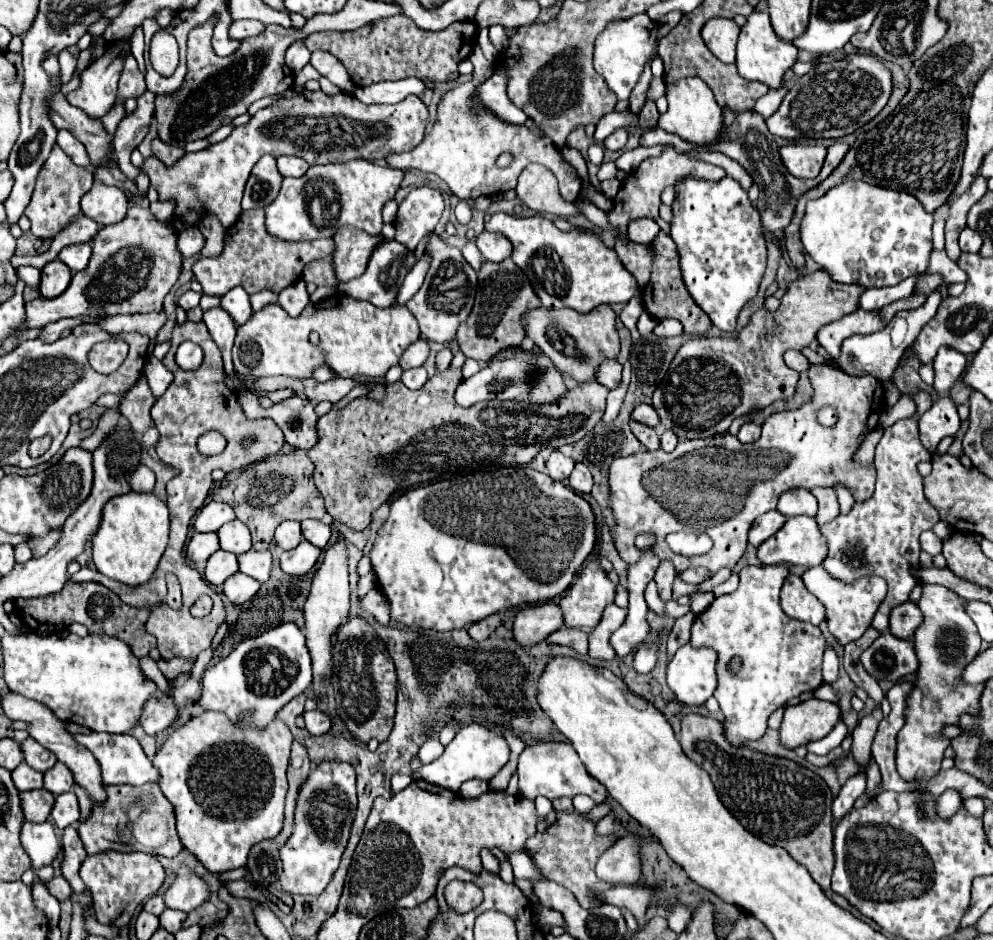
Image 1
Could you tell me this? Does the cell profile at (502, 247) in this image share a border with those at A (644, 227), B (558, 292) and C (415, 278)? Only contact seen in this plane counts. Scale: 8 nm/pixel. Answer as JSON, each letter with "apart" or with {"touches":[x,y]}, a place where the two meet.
{"A":"apart","B":{"touches":[505,237]},"C":"apart"}

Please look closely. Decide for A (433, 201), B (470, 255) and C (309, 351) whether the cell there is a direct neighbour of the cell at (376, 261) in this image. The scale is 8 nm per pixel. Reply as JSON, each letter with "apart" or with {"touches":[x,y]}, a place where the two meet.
{"A":{"touches":[403,244]},"B":"apart","C":{"touches":[365,301]}}

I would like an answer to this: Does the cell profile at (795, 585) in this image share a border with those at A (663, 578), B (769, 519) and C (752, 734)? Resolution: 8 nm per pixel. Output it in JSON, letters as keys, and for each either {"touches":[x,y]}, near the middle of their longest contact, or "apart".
{"A":"apart","B":"apart","C":{"touches":[786,613]}}

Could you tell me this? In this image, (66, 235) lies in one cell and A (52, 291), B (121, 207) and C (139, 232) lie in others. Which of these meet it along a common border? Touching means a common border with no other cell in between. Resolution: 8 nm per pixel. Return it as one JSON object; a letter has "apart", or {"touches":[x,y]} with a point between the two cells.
{"A":{"touches":[47,263]},"B":{"touches":[91,218]},"C":{"touches":[95,234]}}

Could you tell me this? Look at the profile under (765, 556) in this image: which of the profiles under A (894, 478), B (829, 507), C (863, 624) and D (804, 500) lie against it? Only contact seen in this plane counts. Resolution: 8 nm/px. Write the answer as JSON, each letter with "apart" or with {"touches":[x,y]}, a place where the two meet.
{"A":{"touches":[827,544]},"B":{"touches":[817,522]},"C":{"touches":[813,566]},"D":{"touches":[801,515]}}

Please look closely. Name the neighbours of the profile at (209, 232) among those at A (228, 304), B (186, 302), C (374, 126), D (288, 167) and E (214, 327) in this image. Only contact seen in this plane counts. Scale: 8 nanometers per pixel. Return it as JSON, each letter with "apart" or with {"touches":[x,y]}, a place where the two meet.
{"A":"apart","B":"apart","C":{"touches":[217,217]},"D":"apart","E":"apart"}

